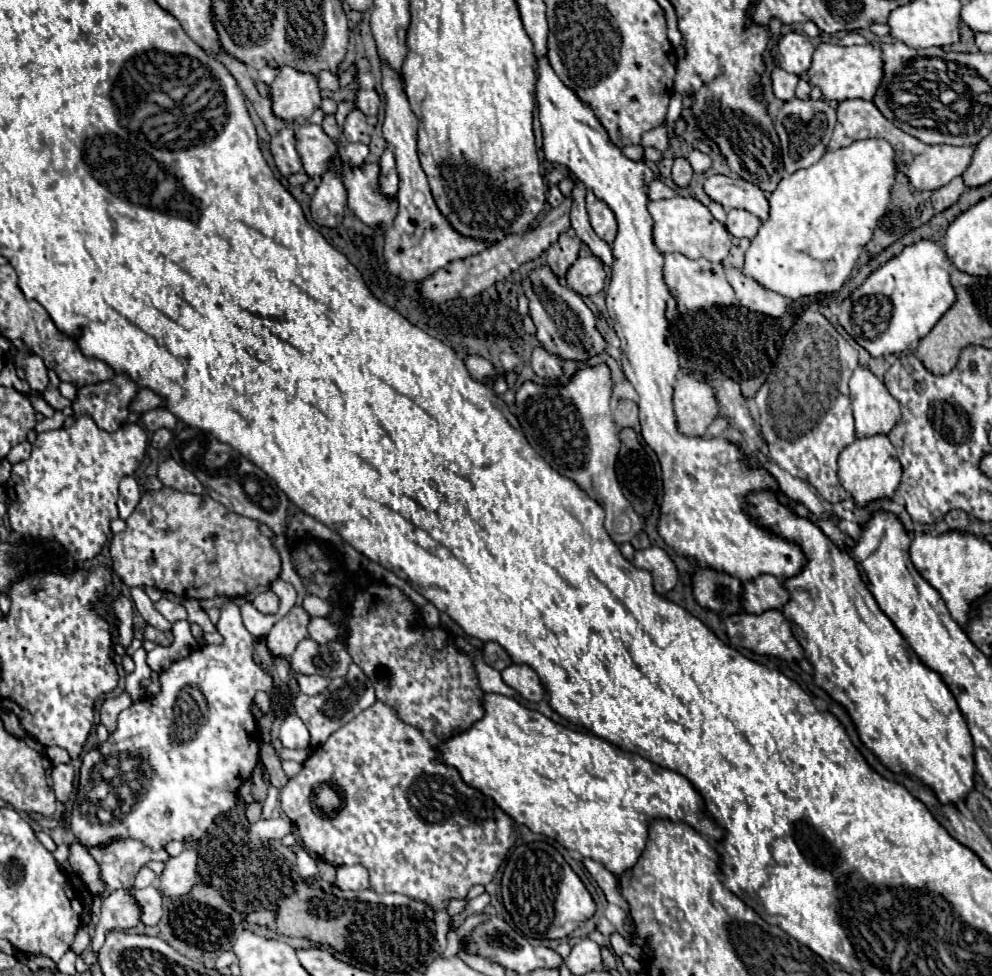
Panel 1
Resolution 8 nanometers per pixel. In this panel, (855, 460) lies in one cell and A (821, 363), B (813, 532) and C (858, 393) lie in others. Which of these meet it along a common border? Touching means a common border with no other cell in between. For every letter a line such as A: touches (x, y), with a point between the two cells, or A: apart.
A: touches (837, 468)
B: apart
C: touches (872, 435)

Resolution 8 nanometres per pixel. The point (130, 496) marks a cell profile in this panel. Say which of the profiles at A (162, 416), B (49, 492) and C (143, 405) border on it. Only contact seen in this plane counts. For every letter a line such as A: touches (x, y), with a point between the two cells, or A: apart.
A: apart
B: touches (118, 492)
C: apart

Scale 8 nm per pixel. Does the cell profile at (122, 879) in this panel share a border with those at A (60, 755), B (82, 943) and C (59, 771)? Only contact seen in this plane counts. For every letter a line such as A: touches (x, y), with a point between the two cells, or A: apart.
A: apart
B: apart
C: apart

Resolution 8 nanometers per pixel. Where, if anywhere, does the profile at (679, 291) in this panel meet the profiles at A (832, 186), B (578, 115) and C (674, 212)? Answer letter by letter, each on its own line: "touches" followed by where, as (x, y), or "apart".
A: apart
B: touches (662, 275)
C: touches (692, 258)

